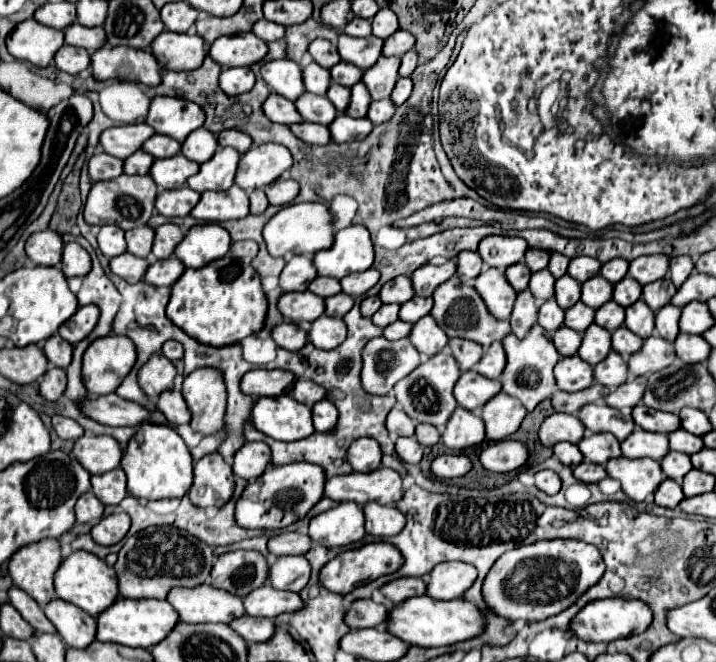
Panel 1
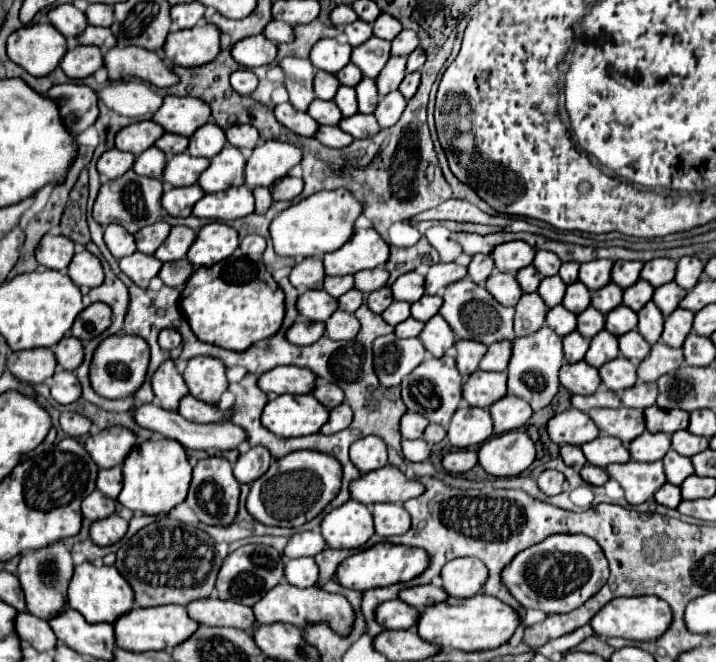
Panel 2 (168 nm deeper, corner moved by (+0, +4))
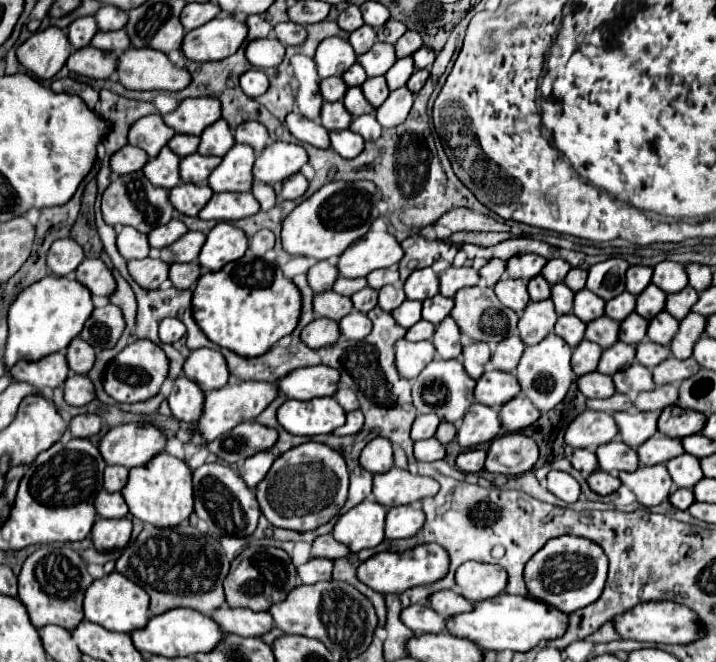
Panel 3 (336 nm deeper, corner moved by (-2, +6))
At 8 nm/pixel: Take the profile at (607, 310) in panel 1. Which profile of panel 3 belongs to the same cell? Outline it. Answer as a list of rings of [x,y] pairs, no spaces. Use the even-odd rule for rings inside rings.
[[[631,313],[619,323],[619,341],[623,343],[635,345],[645,339],[645,333],[647,333],[647,319],[639,317],[637,313]]]

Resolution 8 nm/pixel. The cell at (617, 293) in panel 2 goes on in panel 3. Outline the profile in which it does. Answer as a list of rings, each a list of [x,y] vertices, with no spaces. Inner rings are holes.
[[[627,291],[605,303],[605,315],[615,321],[623,321],[623,317],[627,317],[633,309],[635,309],[635,295]]]

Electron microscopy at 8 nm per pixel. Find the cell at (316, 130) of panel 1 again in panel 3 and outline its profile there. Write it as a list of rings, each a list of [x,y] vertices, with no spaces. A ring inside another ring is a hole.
[[[345,129],[345,131],[329,131],[331,137],[331,149],[335,149],[341,157],[345,159],[353,159],[363,151],[363,137],[355,135],[353,131]]]

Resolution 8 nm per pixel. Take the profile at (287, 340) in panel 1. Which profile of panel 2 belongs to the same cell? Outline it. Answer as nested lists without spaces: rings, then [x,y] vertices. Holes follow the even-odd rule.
[[[297,321],[289,331],[287,339],[293,345],[313,345],[317,339],[321,339],[325,333],[325,323],[317,321]]]

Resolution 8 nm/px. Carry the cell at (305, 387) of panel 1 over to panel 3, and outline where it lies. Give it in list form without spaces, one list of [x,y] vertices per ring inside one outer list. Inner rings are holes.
[[[345,387],[337,389],[335,399],[337,399],[337,403],[339,403],[345,411],[353,411],[353,409],[357,409],[357,407],[359,407],[357,397],[355,397],[355,393],[353,393],[351,389],[345,389]]]

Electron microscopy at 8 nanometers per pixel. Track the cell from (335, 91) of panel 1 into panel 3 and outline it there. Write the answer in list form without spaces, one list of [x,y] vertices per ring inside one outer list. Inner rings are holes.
[[[349,87],[345,97],[343,97],[343,105],[349,109],[349,113],[353,117],[359,117],[359,115],[373,111],[373,107],[367,103],[367,99],[361,93],[361,87]]]

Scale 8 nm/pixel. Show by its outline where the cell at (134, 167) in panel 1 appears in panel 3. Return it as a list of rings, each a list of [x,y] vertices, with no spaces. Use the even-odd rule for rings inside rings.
[[[163,147],[157,157],[145,163],[143,173],[153,185],[171,189],[179,183],[179,157],[169,147]]]

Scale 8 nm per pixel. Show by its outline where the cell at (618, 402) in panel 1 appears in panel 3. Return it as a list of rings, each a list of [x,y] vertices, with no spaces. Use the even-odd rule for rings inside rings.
[[[667,383],[667,385],[659,385],[653,391],[643,391],[637,395],[633,407],[637,411],[661,411],[667,405],[675,405],[677,403],[677,385]]]

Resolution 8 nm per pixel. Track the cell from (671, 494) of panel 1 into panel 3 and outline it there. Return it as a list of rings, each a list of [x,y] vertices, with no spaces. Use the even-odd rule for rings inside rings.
[[[677,489],[675,493],[669,495],[669,503],[675,509],[687,509],[695,499],[691,497],[691,489]]]

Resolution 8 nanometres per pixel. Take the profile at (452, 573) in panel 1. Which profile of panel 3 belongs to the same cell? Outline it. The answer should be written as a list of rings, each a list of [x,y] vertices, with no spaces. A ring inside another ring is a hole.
[[[465,561],[455,573],[455,581],[461,595],[467,601],[475,603],[475,601],[483,601],[499,595],[505,589],[507,573],[499,565]]]

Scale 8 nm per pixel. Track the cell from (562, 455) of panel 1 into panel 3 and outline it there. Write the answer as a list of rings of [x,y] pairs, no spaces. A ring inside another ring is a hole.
[[[575,449],[575,451],[573,451],[573,455],[571,455],[571,465],[587,477],[587,475],[589,475],[589,473],[593,473],[593,471],[595,471],[595,467],[597,467],[595,453],[593,453],[593,451],[589,451],[589,449]]]

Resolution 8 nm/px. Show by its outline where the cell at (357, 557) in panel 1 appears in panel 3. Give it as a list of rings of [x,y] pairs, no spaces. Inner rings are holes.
[[[427,543],[427,545],[417,545],[413,549],[407,549],[403,553],[393,553],[393,551],[377,553],[359,565],[357,577],[361,583],[365,583],[367,587],[371,587],[373,591],[379,591],[383,595],[403,593],[409,587],[429,585],[429,583],[435,583],[437,579],[445,577],[447,565],[449,565],[447,551],[437,543]]]

